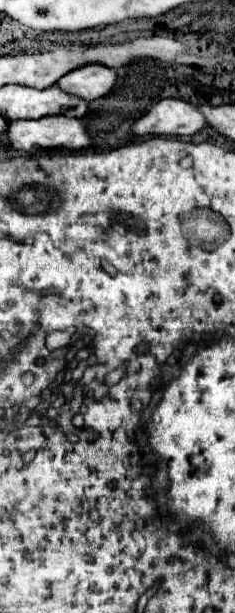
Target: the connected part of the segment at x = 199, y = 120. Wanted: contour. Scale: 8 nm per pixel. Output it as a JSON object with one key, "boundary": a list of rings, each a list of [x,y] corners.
{"boundary":[[[165,98],[157,102],[147,114],[137,118],[131,126],[135,136],[191,136],[205,128],[205,118],[195,104]]]}

